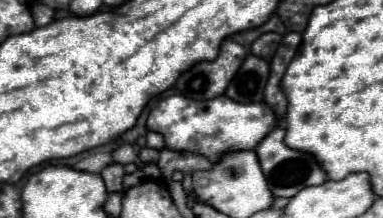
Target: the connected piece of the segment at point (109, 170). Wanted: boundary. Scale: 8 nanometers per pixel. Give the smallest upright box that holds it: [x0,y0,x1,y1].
[101,163,123,193]

